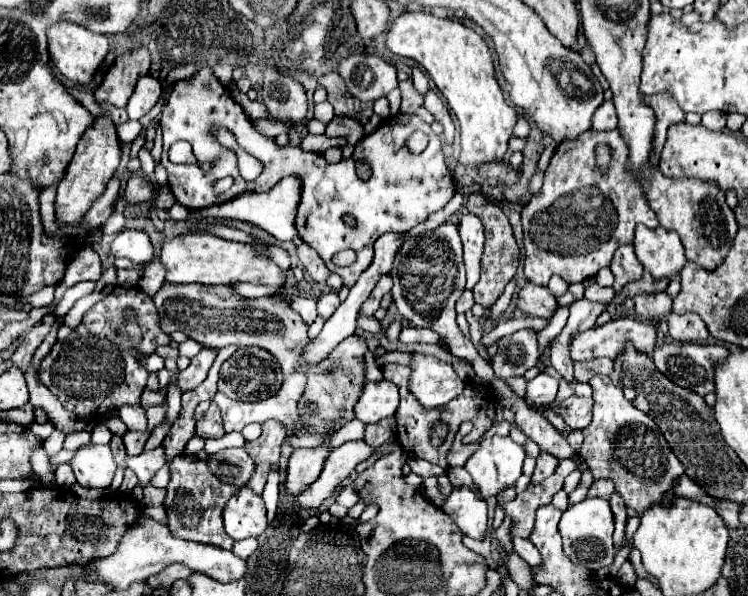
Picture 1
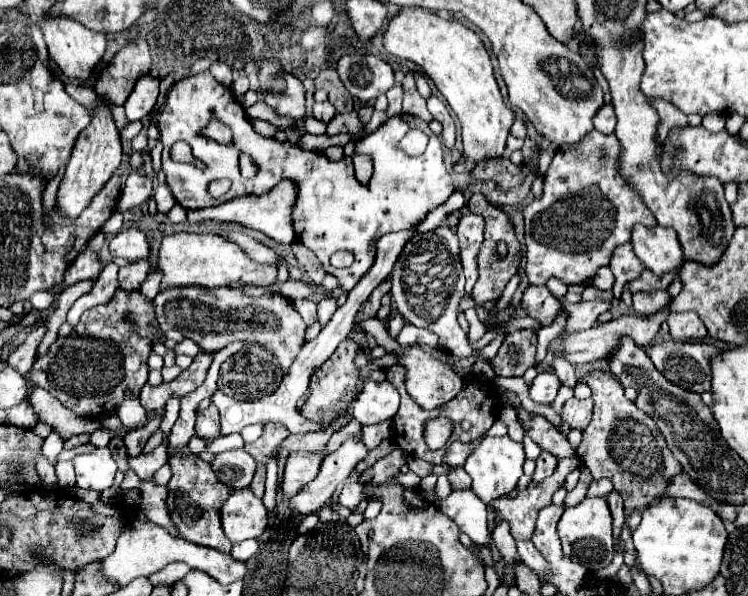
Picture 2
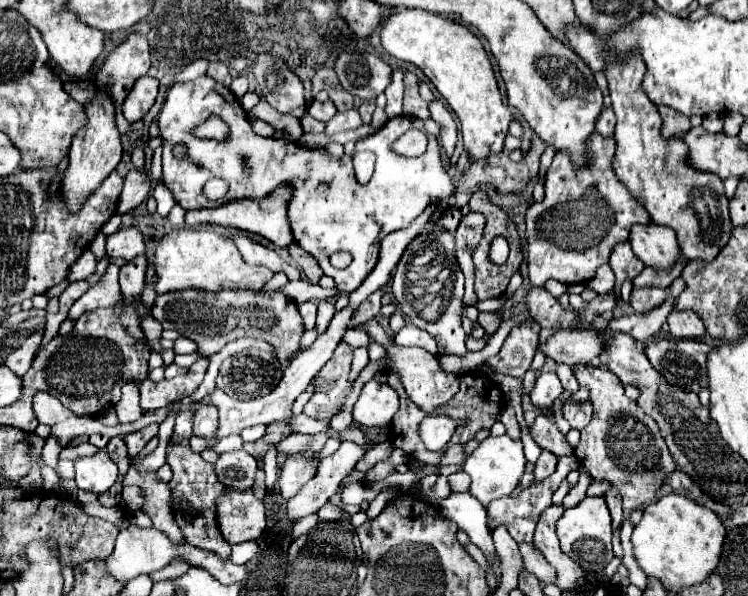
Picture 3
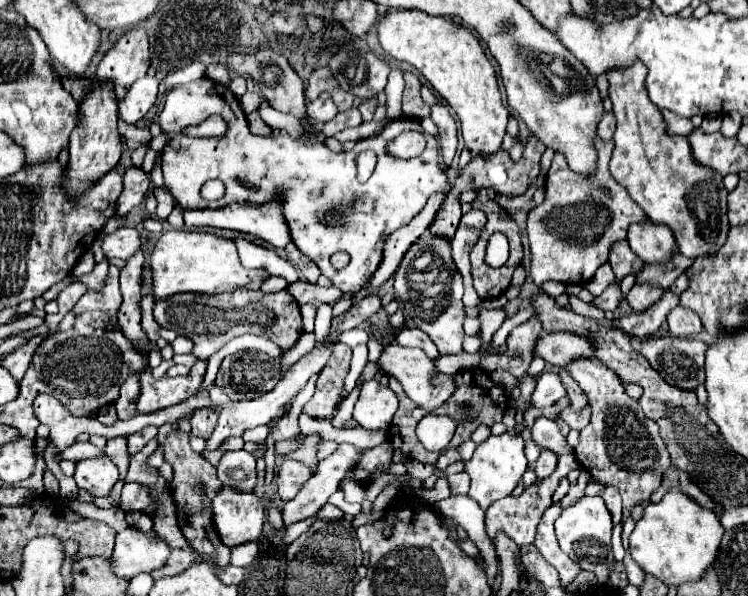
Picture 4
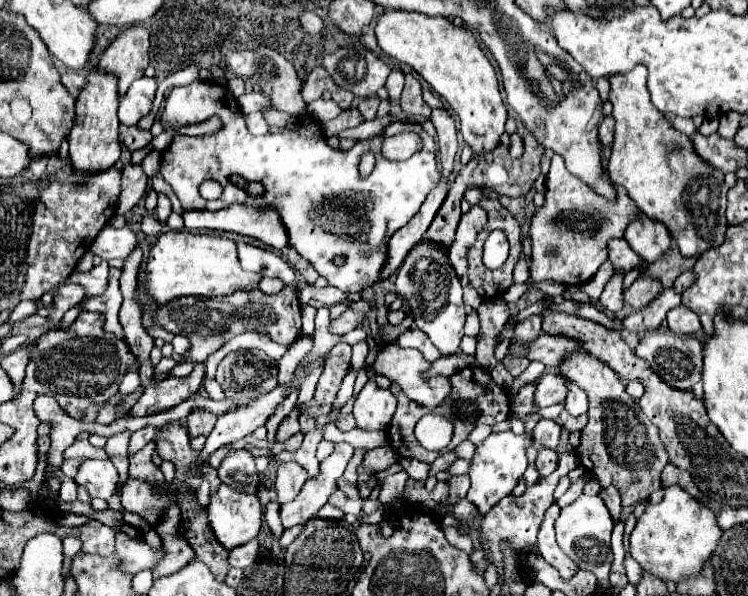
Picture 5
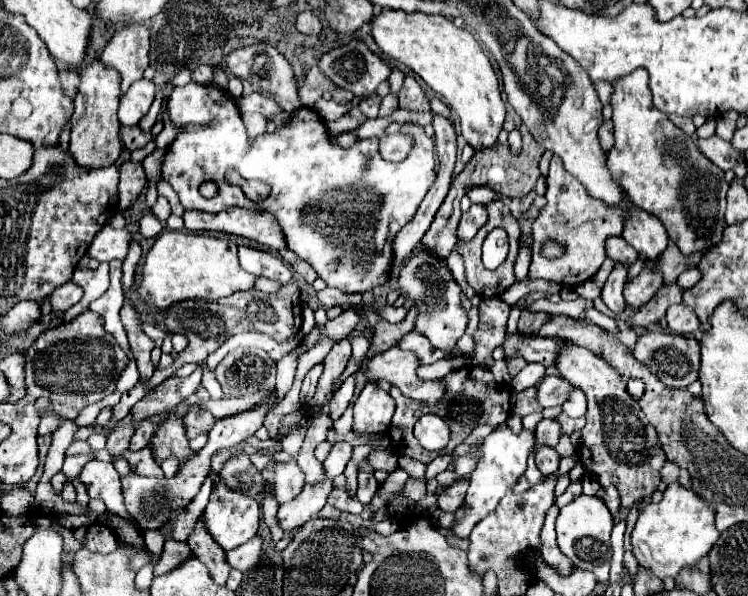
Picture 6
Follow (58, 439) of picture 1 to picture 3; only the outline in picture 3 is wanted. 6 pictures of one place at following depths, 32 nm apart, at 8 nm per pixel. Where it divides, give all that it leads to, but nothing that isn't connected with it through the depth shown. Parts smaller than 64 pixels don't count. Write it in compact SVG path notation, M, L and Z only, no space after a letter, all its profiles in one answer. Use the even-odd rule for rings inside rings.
M50 435L45 442L41 457L43 461L55 471L58 467L58 457L61 450L62 447L57 439L54 436Z

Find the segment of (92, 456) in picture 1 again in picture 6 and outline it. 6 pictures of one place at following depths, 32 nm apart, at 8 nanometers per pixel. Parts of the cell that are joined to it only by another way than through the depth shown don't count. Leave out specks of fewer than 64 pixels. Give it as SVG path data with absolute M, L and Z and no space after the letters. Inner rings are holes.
M90 460L88 464L84 464L78 480L86 486L90 498L102 498L110 512L116 512L120 516L126 514L120 476L112 466L112 462Z

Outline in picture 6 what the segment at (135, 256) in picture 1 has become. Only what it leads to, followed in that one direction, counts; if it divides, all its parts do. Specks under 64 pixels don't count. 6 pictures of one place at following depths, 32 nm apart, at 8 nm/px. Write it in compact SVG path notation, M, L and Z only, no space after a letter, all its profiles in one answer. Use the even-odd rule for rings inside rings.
M106 224L88 246L88 254L92 258L98 258L100 262L110 262L114 258L124 260L130 248L130 242L134 240L132 232L128 228L114 230L110 224Z

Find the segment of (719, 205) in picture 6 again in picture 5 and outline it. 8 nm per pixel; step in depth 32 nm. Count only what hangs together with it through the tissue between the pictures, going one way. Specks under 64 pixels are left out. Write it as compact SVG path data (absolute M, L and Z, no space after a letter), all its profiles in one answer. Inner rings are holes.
M638 64L632 72L612 76L610 80L610 102L614 106L612 116L616 120L616 132L614 132L612 156L608 162L608 174L616 184L622 184L628 190L630 198L648 218L662 222L670 230L682 256L702 256L704 252L718 248L724 242L724 232L728 230L728 220L726 220L728 188L724 184L724 174L696 156L692 140L686 134L672 130L664 114L650 102L646 76L648 70L642 64Z

